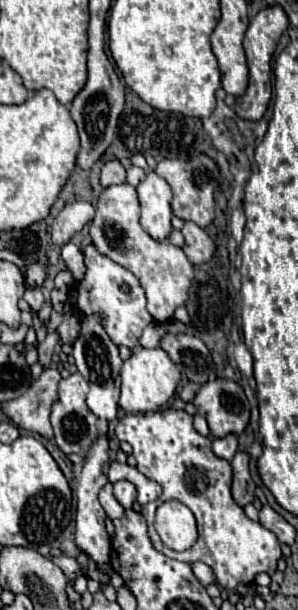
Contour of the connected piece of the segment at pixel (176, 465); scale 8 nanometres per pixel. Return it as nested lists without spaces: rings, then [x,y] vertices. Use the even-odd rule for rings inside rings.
[[[158,410],[146,414],[124,416],[116,426],[116,436],[132,444],[136,468],[150,480],[162,486],[162,494],[155,501],[143,505],[141,514],[148,522],[148,534],[158,552],[182,560],[182,562],[206,562],[222,588],[234,590],[240,582],[252,584],[254,576],[260,572],[274,574],[276,562],[282,558],[280,542],[274,532],[266,530],[260,522],[250,520],[244,510],[234,502],[230,494],[232,486],[232,466],[228,460],[218,458],[212,452],[212,442],[198,434],[192,426],[192,416],[184,410]],[[166,500],[184,502],[198,520],[198,542],[184,552],[174,552],[162,544],[158,532],[154,530],[155,512]]]

